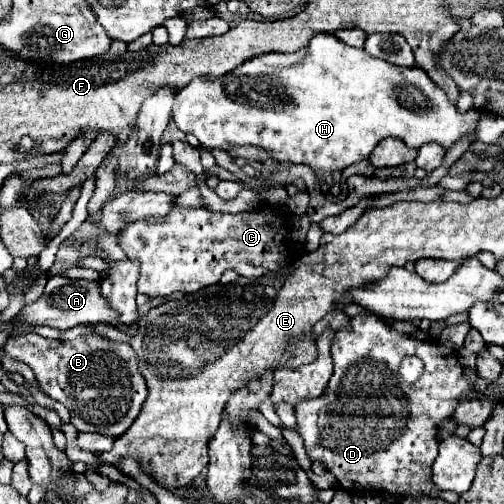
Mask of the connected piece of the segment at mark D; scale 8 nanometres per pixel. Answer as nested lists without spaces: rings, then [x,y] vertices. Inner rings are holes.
[[[357,315],[349,327],[341,329],[341,351],[333,353],[333,377],[327,391],[319,399],[307,399],[295,407],[297,431],[305,441],[305,451],[311,461],[323,461],[337,483],[351,493],[381,491],[397,497],[431,497],[437,499],[441,489],[431,481],[431,465],[437,457],[439,423],[453,415],[459,399],[473,385],[467,383],[465,369],[455,357],[455,351],[439,341],[417,341],[411,335],[399,333],[377,315]],[[405,355],[417,355],[425,363],[423,377],[407,385],[399,375],[399,363]]]

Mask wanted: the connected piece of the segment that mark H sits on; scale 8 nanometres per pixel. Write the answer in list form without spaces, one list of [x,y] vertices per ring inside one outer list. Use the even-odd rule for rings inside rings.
[[[315,35],[307,47],[303,47],[301,51],[295,53],[265,53],[259,55],[255,59],[249,59],[247,63],[239,65],[235,71],[229,71],[227,75],[223,75],[221,79],[207,79],[207,77],[195,77],[187,87],[183,87],[177,95],[175,95],[175,103],[173,103],[173,121],[175,125],[183,131],[183,133],[193,133],[199,143],[205,149],[225,149],[227,143],[237,143],[237,145],[255,145],[259,149],[265,149],[267,153],[271,153],[273,159],[277,159],[279,163],[303,163],[309,165],[317,175],[327,175],[327,173],[335,173],[335,171],[343,171],[345,167],[363,161],[371,155],[371,151],[375,149],[375,145],[387,137],[395,137],[399,141],[403,141],[407,147],[411,149],[419,149],[425,143],[437,143],[443,149],[449,149],[453,143],[457,143],[463,137],[471,137],[475,133],[475,125],[479,119],[479,111],[473,107],[467,113],[459,113],[455,103],[449,101],[449,97],[443,93],[443,89],[439,85],[435,85],[429,75],[419,69],[419,67],[399,67],[399,65],[391,65],[383,59],[371,57],[367,55],[363,49],[355,49],[355,47],[347,47],[343,41],[335,39],[335,35]]]

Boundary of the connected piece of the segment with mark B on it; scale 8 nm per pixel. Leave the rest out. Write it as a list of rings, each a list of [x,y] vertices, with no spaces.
[[[19,333],[15,337],[9,337],[5,343],[5,355],[17,361],[27,363],[33,371],[35,377],[43,389],[45,395],[51,399],[63,403],[71,411],[71,423],[75,425],[77,431],[87,431],[87,433],[99,433],[107,437],[117,437],[131,427],[135,417],[139,415],[143,401],[147,399],[147,385],[143,375],[137,369],[137,355],[131,349],[129,343],[115,343],[109,339],[103,339],[99,335],[87,335],[87,337],[77,337],[73,341],[55,341],[55,339],[45,339],[35,333]]]

